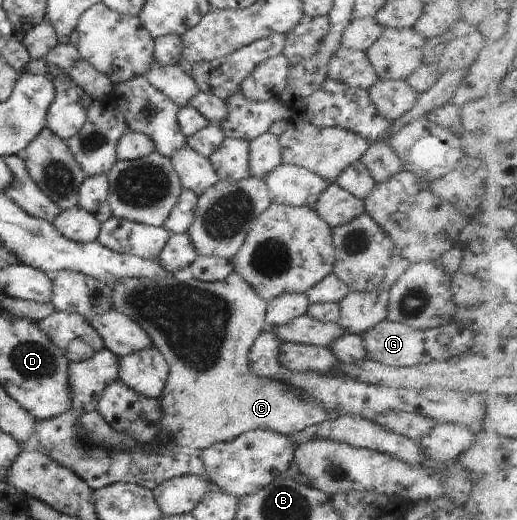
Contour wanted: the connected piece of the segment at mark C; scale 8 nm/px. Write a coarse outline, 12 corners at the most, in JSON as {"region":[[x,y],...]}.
{"region":[[123,279],[113,309],[166,359],[161,437],[187,452],[337,411],[249,367],[267,302]]}

